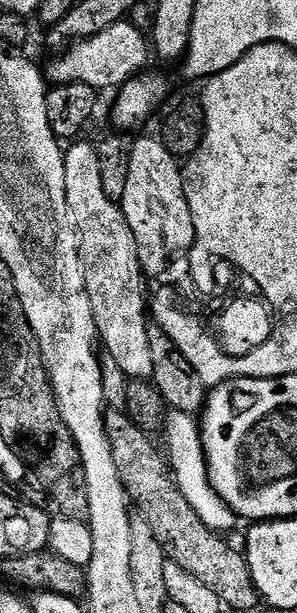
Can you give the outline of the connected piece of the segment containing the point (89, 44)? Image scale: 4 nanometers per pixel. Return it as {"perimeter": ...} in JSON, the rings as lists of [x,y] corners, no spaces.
{"perimeter":[[[124,19],[101,31],[101,35],[93,35],[88,41],[76,41],[62,54],[59,60],[63,61],[56,63],[55,70],[49,73],[49,77],[55,85],[85,83],[97,91],[115,91],[126,85],[132,77],[144,72],[143,64],[147,61],[147,53],[149,57],[149,41],[144,30]]]}

